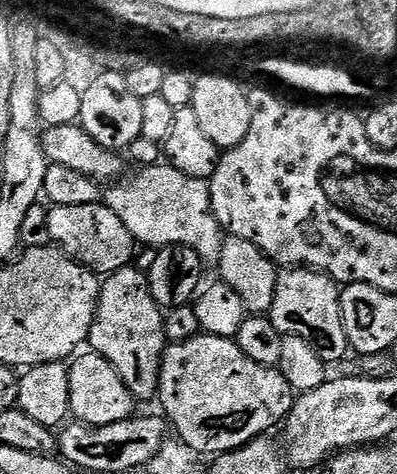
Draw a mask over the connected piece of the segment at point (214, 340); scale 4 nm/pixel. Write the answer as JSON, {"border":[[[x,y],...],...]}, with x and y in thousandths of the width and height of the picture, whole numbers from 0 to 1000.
{"border":[[[501,703],[494,705],[481,717],[469,722],[438,722],[418,728],[416,749],[406,755],[406,808],[395,821],[401,833],[401,850],[416,867],[413,880],[421,884],[423,897],[446,905],[443,922],[453,930],[466,932],[469,939],[481,943],[489,956],[499,962],[544,962],[549,958],[569,958],[584,949],[599,949],[605,941],[617,941],[627,932],[640,932],[645,924],[675,918],[685,899],[705,901],[718,884],[728,880],[733,861],[743,846],[743,827],[723,810],[723,802],[708,791],[708,783],[683,774],[665,772],[662,768],[642,768],[642,759],[632,759],[602,732],[594,719],[584,713],[564,713],[562,709],[542,709],[539,705]]]}

